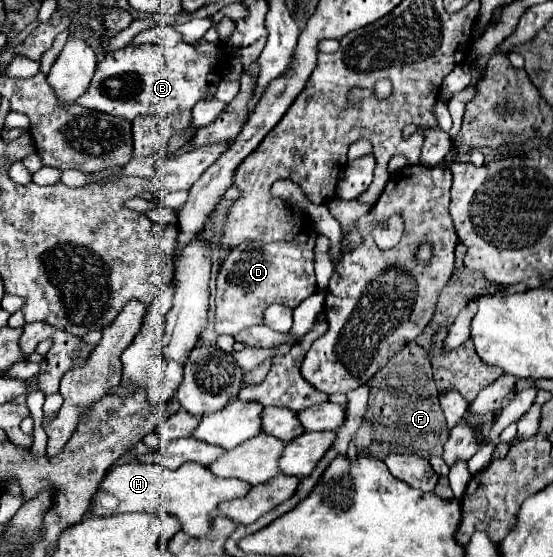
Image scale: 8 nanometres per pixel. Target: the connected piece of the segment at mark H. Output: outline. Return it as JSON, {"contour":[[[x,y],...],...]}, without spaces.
{"contour":[[[115,464],[105,478],[99,482],[93,494],[91,514],[115,516],[125,512],[147,512],[147,514],[171,514],[179,520],[181,532],[189,536],[207,534],[211,516],[217,512],[217,504],[233,500],[249,492],[249,484],[241,480],[219,480],[211,476],[201,464],[183,464],[183,468],[169,470],[159,464]]]}

